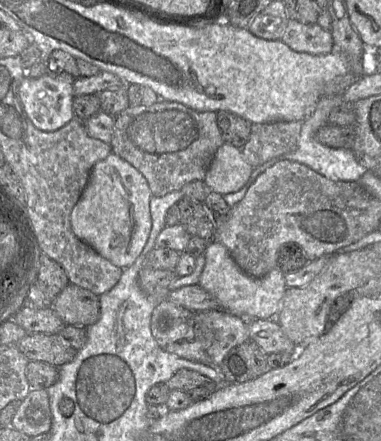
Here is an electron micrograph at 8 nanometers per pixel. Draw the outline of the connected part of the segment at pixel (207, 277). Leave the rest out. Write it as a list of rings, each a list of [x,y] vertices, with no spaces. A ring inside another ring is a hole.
[[[219,241],[208,243],[204,255],[206,263],[198,284],[216,299],[220,309],[245,319],[268,320],[276,317],[287,289],[285,273],[275,267],[263,277],[251,277],[237,265]]]

